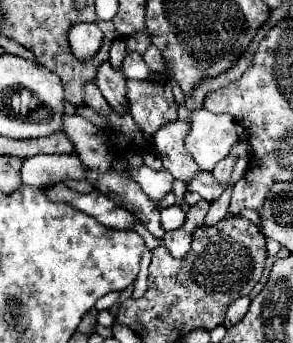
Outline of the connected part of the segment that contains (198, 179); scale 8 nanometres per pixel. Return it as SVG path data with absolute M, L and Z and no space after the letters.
M235 167L235 175L233 175L227 183L223 183L223 185L217 185L217 183L213 181L211 173L201 171L201 173L197 173L197 175L187 183L187 191L195 191L195 193L199 193L205 201L211 203L211 201L219 199L219 195L223 193L223 189L225 189L227 185L235 185L237 179L239 179L239 169L237 169L237 167Z

